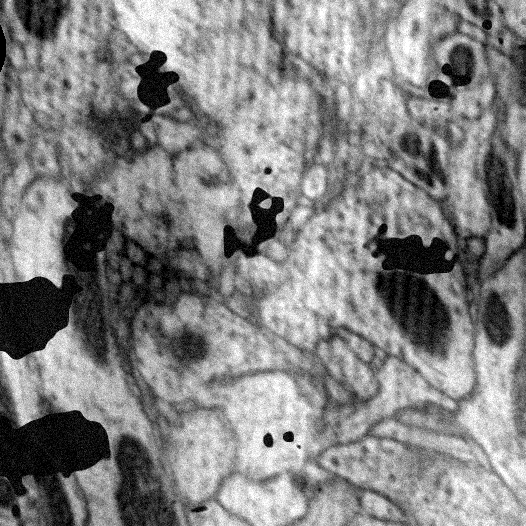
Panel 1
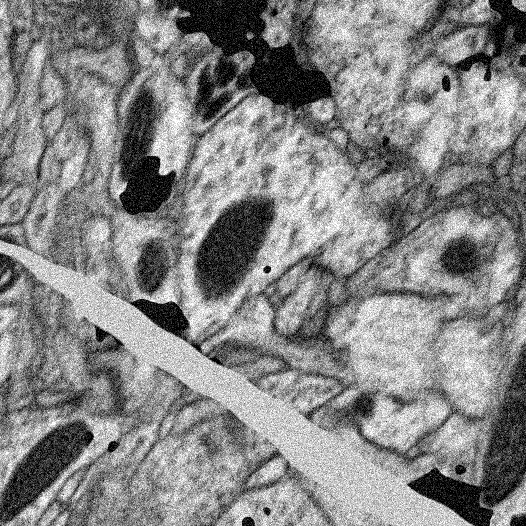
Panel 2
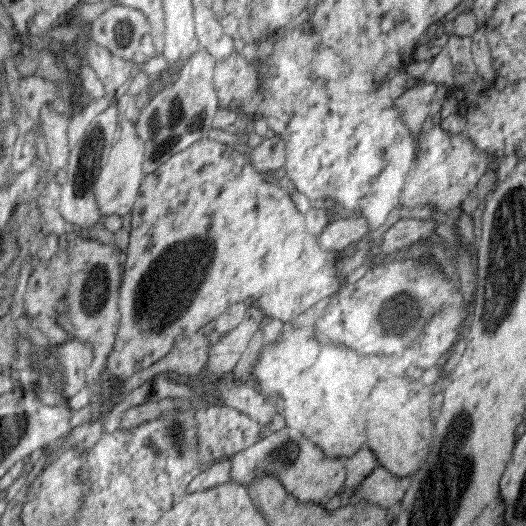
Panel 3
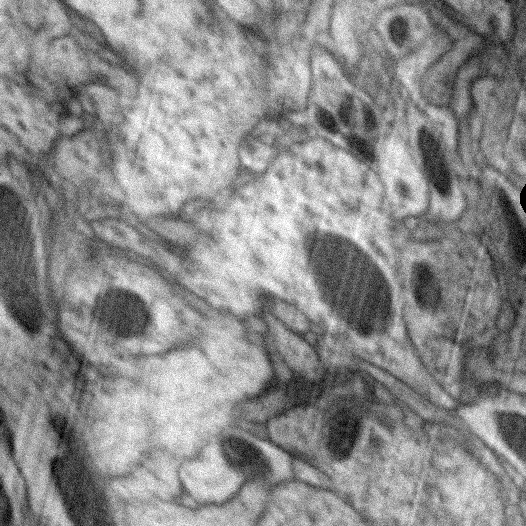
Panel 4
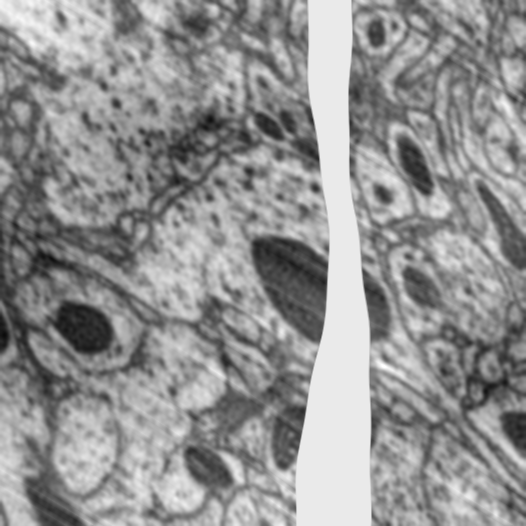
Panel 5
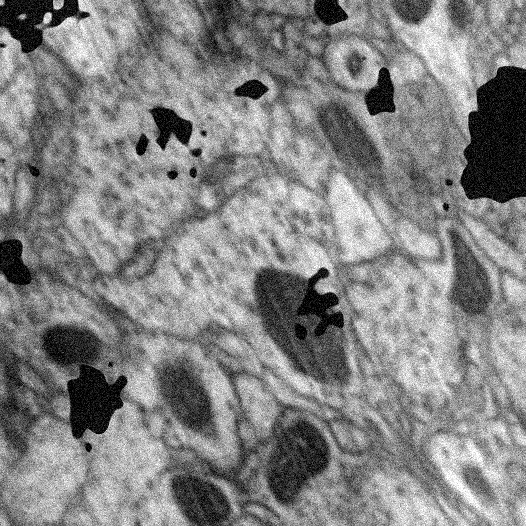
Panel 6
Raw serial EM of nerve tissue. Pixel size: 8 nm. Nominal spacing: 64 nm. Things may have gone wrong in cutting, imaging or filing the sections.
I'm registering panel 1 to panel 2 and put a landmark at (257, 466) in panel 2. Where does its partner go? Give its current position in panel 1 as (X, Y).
(388, 498)

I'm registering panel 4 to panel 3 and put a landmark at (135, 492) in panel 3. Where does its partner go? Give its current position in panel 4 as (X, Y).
(390, 492)

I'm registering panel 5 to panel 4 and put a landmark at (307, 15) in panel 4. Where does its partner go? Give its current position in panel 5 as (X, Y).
(239, 23)

